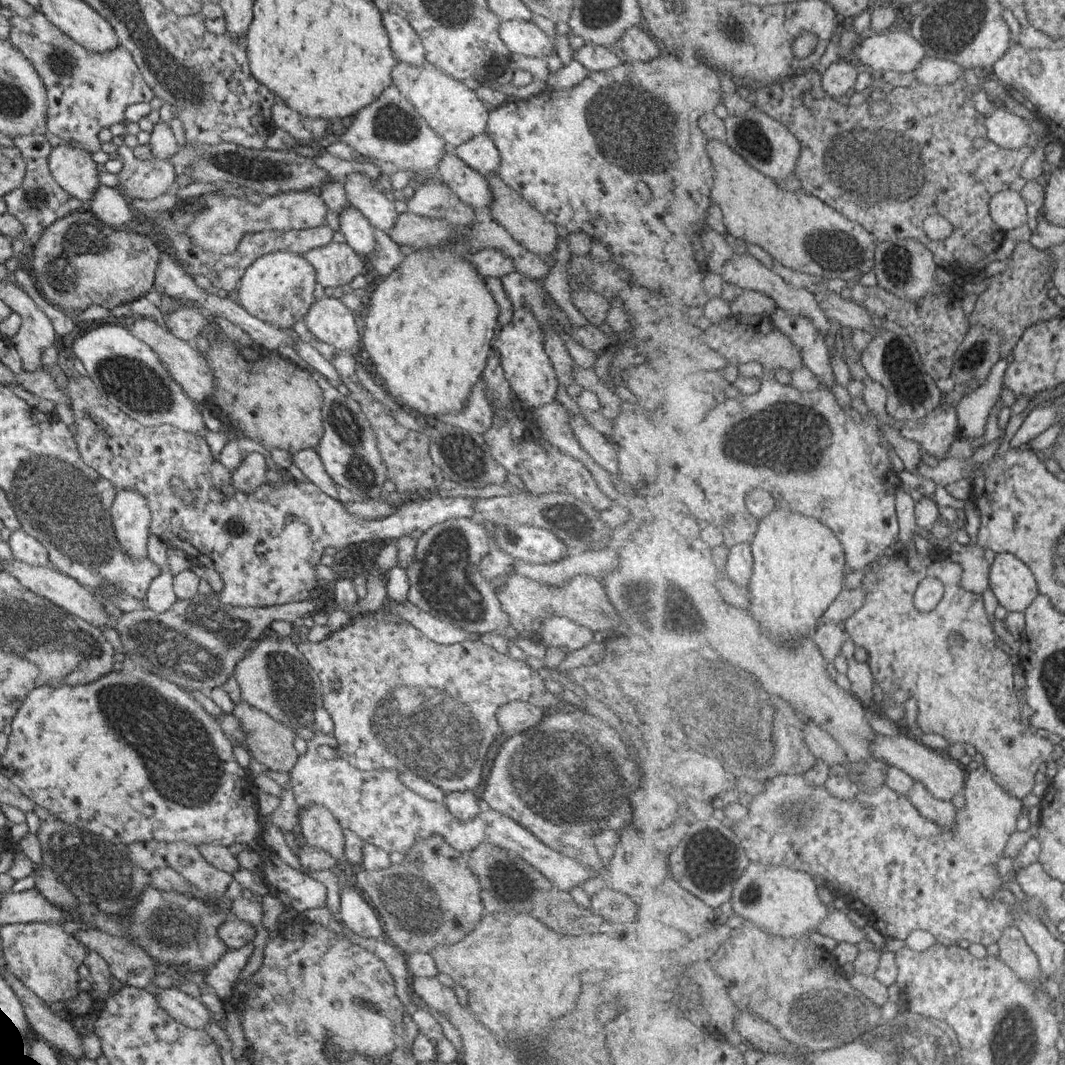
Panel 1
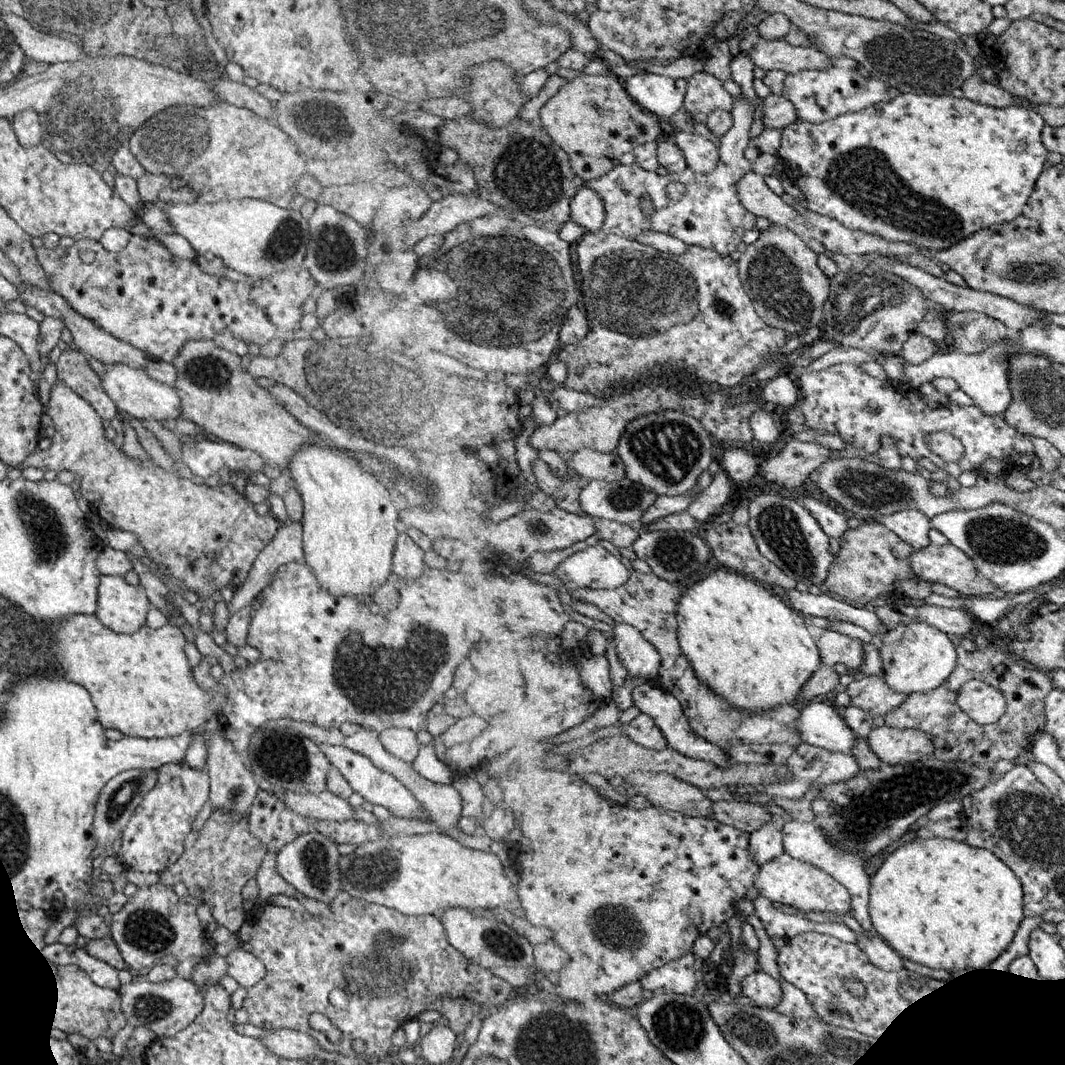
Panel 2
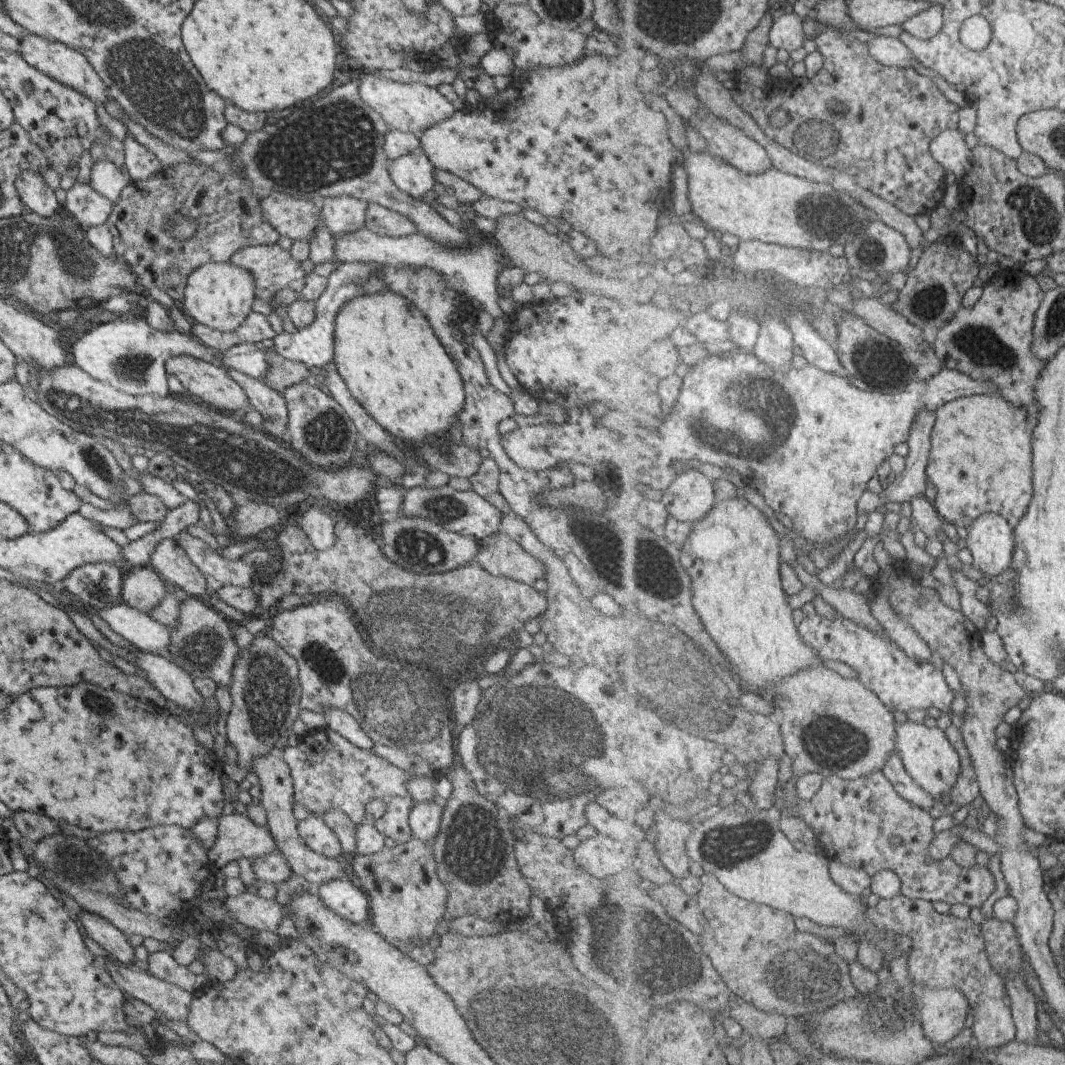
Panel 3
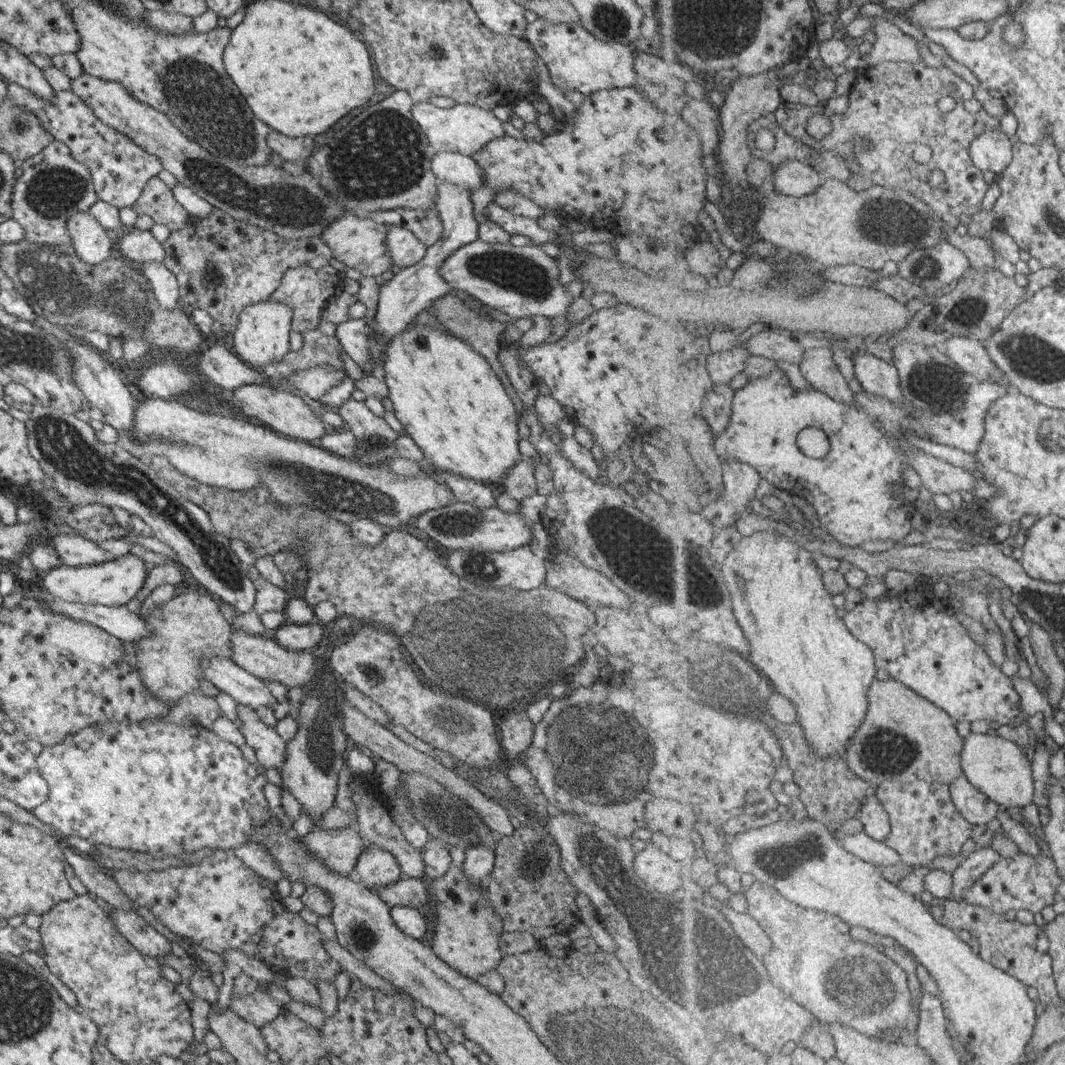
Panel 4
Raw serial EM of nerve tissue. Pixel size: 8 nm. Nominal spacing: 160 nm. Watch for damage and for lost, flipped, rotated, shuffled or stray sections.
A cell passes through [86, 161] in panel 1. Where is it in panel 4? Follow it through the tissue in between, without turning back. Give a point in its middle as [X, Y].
[90, 242]

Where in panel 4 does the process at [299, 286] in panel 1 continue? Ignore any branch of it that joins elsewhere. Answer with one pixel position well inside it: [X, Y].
[262, 338]

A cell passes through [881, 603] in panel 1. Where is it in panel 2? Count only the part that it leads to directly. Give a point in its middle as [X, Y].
[182, 527]

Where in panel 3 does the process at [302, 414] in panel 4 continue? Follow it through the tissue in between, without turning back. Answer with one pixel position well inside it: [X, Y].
[211, 384]

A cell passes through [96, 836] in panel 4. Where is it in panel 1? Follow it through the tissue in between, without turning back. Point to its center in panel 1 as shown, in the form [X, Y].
[133, 758]

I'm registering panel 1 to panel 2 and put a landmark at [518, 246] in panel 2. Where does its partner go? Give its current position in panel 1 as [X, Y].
[528, 812]

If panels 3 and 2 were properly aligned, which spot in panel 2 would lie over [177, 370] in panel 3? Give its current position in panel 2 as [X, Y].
[942, 560]

